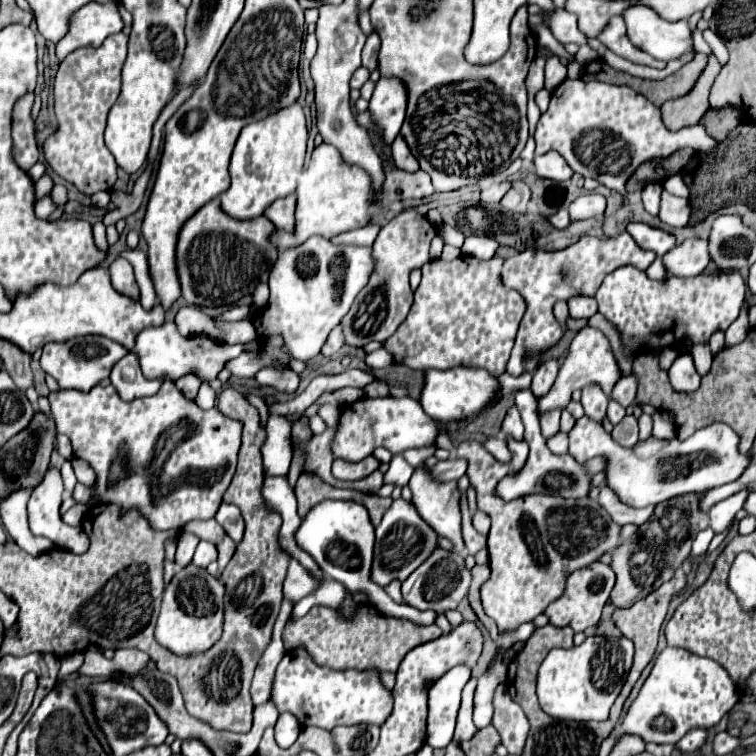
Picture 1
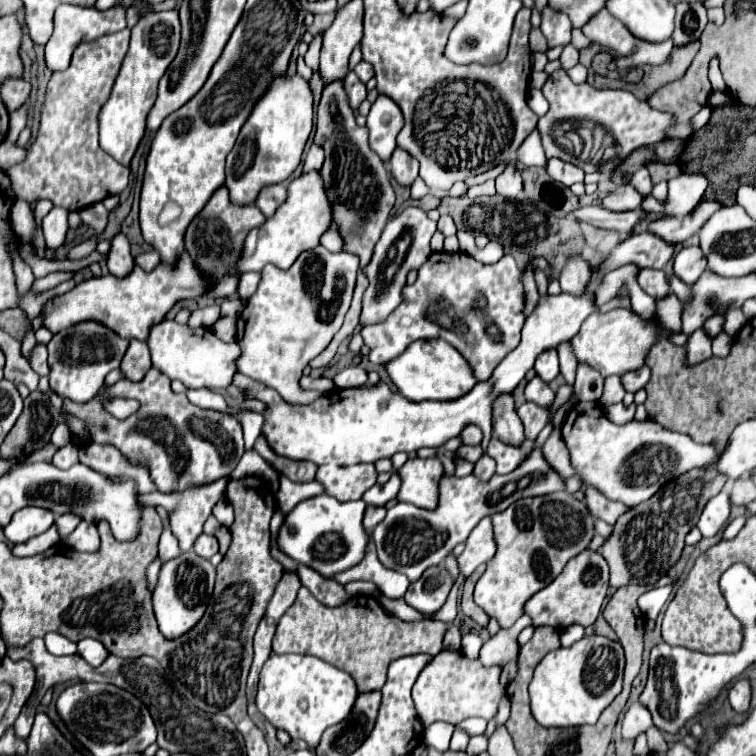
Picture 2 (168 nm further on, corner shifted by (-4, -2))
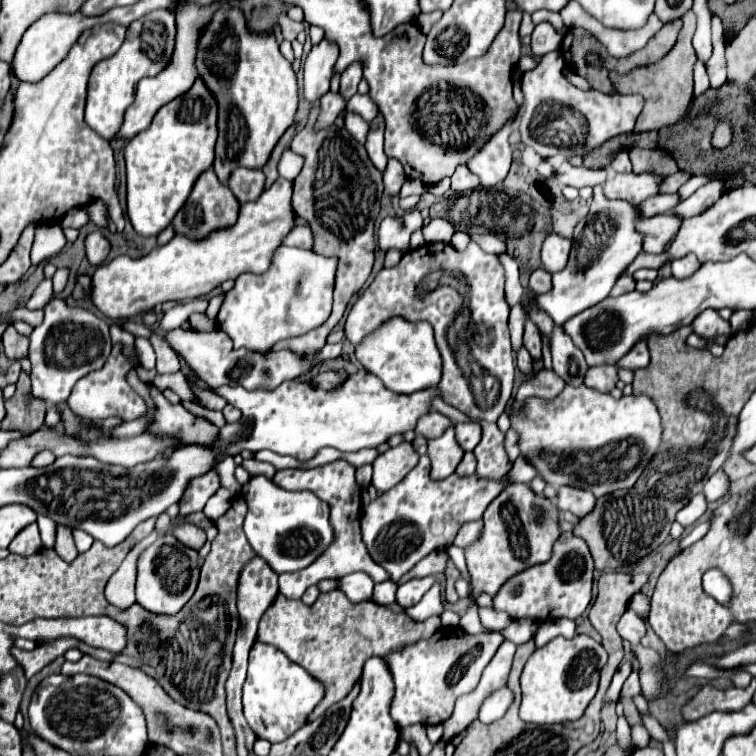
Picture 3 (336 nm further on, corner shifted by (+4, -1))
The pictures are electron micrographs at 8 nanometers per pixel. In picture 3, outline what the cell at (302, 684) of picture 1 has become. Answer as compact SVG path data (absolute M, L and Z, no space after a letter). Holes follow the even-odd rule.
M255 642L249 654L249 672L243 684L243 714L257 734L269 742L283 742L307 724L309 714L323 700L323 682L313 678L305 668L287 658L279 648Z

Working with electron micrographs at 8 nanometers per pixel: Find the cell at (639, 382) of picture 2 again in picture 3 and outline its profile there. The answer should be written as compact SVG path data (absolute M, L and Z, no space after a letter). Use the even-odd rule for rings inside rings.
M645 340L637 342L637 346L631 350L631 354L623 356L619 362L617 362L617 368L625 368L625 370L639 370L639 368L645 368L649 364L649 350L647 350L647 344Z

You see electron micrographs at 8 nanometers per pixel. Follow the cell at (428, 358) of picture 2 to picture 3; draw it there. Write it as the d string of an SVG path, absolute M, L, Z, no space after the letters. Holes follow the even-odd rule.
M391 318L375 334L369 334L357 348L355 358L395 394L413 394L417 390L435 388L443 376L443 362L439 348L433 340L433 328L429 322L407 322L403 318Z

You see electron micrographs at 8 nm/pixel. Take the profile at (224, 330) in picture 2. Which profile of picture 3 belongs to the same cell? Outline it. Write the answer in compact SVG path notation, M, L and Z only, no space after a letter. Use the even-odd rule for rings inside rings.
M204 313L192 314L189 318L192 329L200 332L209 332L217 328L216 321L209 319Z

